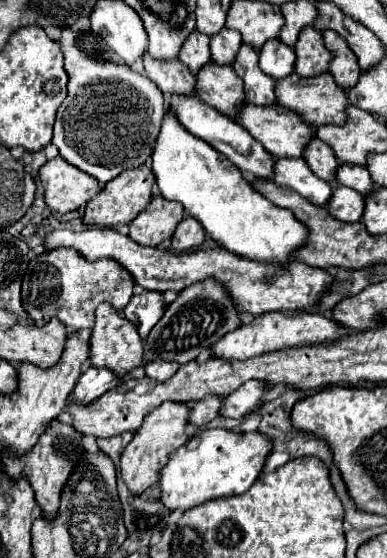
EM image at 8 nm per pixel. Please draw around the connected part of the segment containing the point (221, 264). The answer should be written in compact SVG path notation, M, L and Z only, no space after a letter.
M99 227L85 231L53 231L45 239L45 249L55 247L73 247L89 261L111 257L121 267L125 267L143 289L149 291L181 291L181 287L197 283L199 279L207 279L207 275L215 275L217 279L223 279L223 283L227 283L227 289L231 291L235 303L239 303L239 311L247 311L255 317L269 311L311 311L311 307L315 309L319 299L327 295L333 285L333 275L329 271L307 267L299 261L287 263L287 271L275 271L275 267L267 267L267 263L255 263L251 259L243 259L221 249L173 255L169 251L143 247L131 241L127 235L119 235L113 229Z

